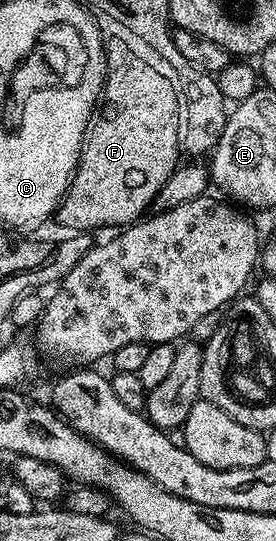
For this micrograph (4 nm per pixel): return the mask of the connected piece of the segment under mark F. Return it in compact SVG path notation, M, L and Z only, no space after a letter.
M110 36L106 41L106 76L102 90L102 100L99 102L98 108L93 112L92 118L88 121L88 126L84 132L84 146L80 148L80 161L76 165L76 171L72 175L68 191L64 195L64 200L60 202L60 208L58 210L58 218L60 217L61 223L68 228L68 231L93 231L92 229L100 229L103 225L124 227L141 220L145 216L146 210L151 206L154 195L158 195L162 183L166 183L166 179L170 179L170 175L178 168L176 156L181 156L182 150L180 148L180 140L178 139L177 82L155 60L152 60L153 62L147 61L139 53L141 50L131 40L128 41L123 41L120 37L111 38Z

